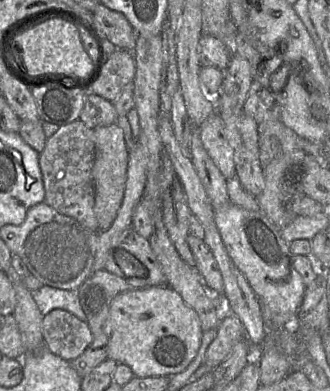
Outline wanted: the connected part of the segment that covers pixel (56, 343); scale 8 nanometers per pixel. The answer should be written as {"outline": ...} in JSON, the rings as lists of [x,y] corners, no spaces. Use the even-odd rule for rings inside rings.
{"outline":[[[54,309],[43,317],[45,347],[66,361],[79,357],[92,342],[88,323],[66,310]]]}

